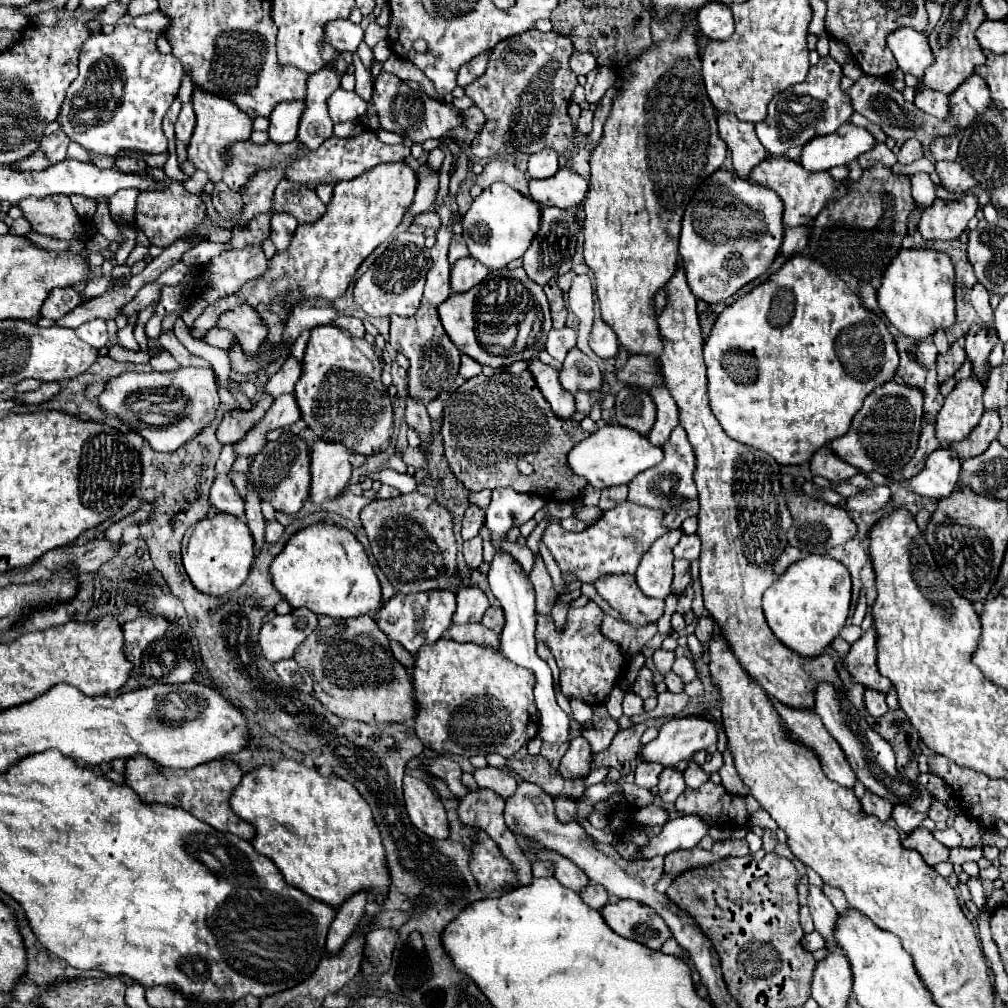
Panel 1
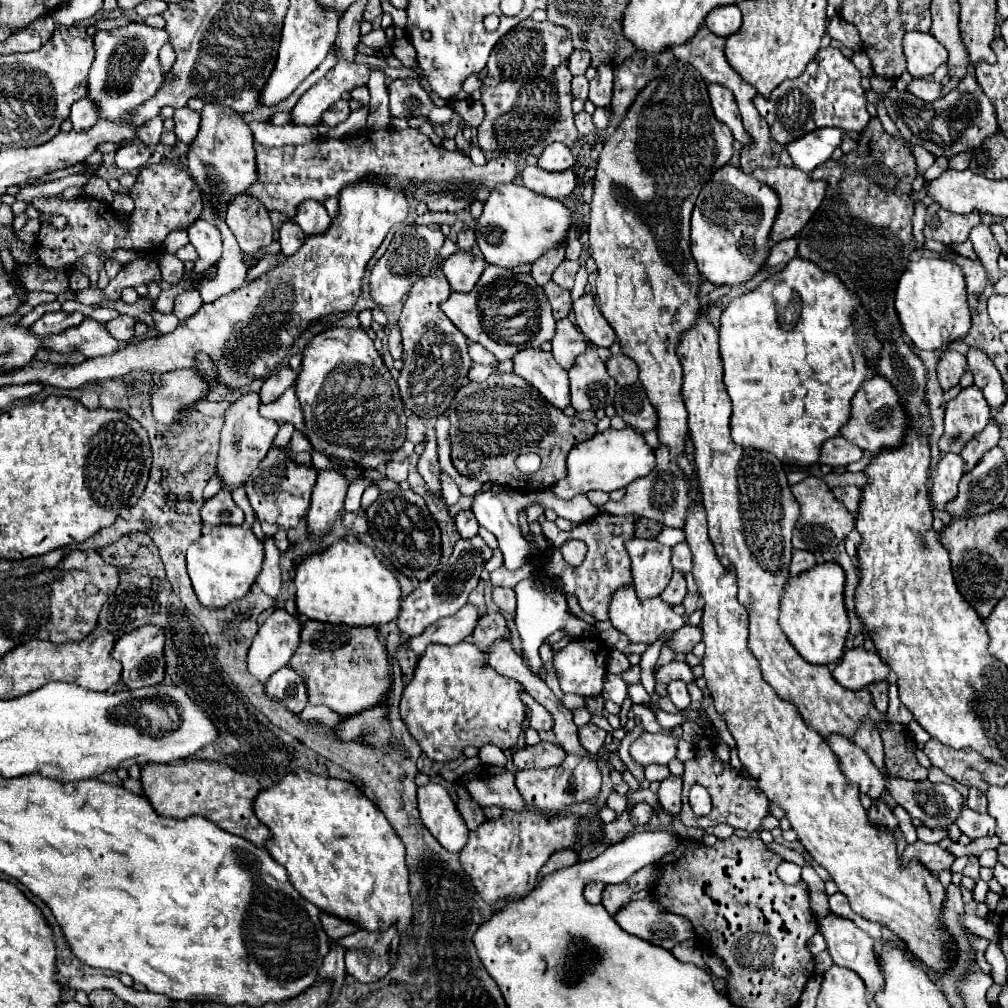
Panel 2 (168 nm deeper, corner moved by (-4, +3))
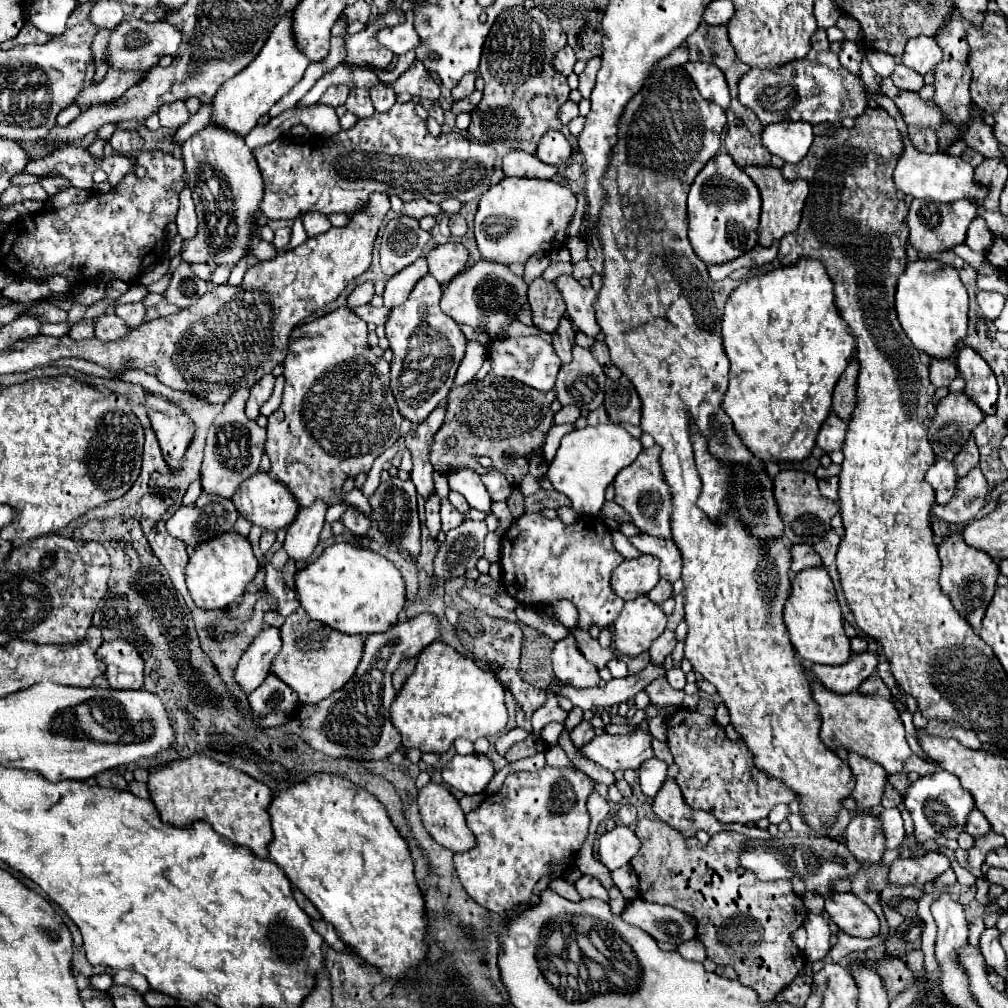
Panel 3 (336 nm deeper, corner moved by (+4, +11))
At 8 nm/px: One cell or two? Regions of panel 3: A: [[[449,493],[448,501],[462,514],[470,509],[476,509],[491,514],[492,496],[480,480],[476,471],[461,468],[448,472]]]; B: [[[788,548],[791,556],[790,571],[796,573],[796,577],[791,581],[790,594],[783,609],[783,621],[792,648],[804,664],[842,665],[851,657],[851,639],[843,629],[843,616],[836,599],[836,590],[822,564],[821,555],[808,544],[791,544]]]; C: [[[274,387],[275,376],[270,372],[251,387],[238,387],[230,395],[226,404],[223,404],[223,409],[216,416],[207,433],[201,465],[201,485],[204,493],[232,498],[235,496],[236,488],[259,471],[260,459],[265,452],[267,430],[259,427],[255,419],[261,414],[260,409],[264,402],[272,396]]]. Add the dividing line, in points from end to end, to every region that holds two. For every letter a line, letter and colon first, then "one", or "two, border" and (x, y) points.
A: two, border (450, 490), (459, 492), (471, 508)
B: two, border (822, 566), (806, 567), (796, 574)
C: two, border (250, 387), (249, 395), (244, 404), (244, 411), (249, 418), (254, 420)

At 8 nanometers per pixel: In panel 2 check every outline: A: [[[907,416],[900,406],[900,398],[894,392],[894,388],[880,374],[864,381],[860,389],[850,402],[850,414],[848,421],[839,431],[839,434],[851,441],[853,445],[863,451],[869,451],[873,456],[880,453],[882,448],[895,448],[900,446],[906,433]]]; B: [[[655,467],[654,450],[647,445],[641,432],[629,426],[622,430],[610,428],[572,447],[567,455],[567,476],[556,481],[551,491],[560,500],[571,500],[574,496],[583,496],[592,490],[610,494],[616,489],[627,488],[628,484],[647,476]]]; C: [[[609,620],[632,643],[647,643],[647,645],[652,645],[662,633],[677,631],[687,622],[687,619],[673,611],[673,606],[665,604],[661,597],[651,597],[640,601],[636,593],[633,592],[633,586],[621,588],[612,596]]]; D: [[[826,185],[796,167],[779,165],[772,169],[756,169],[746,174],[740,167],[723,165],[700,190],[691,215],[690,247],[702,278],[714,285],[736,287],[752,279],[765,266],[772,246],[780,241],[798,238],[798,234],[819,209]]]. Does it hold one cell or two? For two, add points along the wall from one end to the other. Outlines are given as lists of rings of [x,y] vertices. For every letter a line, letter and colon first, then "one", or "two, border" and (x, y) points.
A: one
B: one
C: one
D: two, border (750, 174), (763, 182), (776, 195), (779, 202), (768, 235), (775, 242)

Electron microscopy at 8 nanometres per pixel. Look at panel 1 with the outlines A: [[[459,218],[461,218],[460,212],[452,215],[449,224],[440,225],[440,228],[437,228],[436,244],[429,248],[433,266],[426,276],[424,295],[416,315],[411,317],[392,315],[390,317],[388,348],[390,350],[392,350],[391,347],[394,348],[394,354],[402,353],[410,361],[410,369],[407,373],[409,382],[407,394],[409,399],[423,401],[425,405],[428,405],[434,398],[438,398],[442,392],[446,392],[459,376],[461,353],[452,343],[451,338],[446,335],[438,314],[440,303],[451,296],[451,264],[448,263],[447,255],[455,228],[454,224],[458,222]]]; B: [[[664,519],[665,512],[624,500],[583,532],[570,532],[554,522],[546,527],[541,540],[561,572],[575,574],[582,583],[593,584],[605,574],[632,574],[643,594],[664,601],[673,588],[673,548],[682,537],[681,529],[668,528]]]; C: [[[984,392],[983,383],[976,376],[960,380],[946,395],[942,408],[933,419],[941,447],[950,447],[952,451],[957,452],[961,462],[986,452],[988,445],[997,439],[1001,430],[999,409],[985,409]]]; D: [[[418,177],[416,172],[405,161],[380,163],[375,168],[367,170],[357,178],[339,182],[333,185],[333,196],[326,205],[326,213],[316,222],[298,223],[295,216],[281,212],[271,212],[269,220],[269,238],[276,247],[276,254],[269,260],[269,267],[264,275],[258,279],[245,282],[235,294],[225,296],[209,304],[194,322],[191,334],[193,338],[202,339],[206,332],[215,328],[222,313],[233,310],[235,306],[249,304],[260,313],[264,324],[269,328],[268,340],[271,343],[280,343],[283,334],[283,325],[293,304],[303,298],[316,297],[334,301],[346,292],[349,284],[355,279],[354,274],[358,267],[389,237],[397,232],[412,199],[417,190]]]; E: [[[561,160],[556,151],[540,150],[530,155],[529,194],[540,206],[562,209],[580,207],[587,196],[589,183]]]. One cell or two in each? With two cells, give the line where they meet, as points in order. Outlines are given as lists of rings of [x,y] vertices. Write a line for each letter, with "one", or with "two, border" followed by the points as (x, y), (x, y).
A: one
B: two, border (671, 529), (660, 535), (649, 546), (641, 556), (635, 569), (635, 574)
C: two, border (985, 409), (972, 429), (961, 439), (955, 440), (949, 446)
D: two, border (299, 223), (295, 227), (287, 247), (277, 251)
E: two, border (562, 164), (548, 177), (530, 179)

